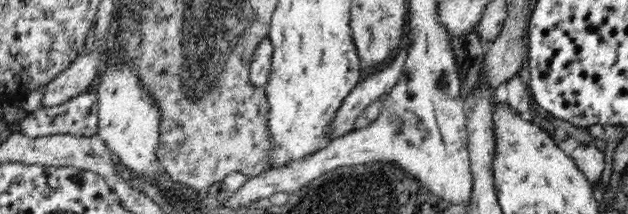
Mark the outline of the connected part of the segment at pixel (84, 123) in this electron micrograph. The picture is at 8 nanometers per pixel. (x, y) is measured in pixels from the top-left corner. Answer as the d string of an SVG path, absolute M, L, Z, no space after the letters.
M93 82L88 90L70 101L44 106L27 114L19 124L20 131L32 137L52 134L93 136L98 129L96 87L97 82Z

